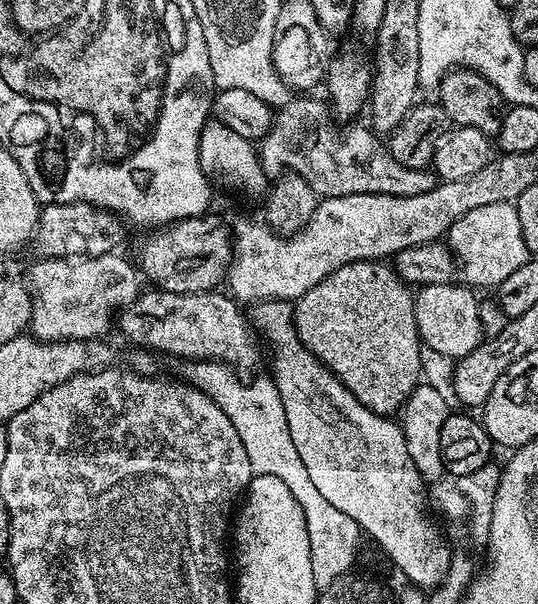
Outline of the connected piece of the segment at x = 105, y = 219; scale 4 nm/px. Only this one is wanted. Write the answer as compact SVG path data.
M73 202L72 204L44 204L39 213L39 225L35 227L33 245L43 258L65 260L81 256L104 256L118 249L118 244L123 240L124 221L116 213L108 208L95 208L85 202Z

